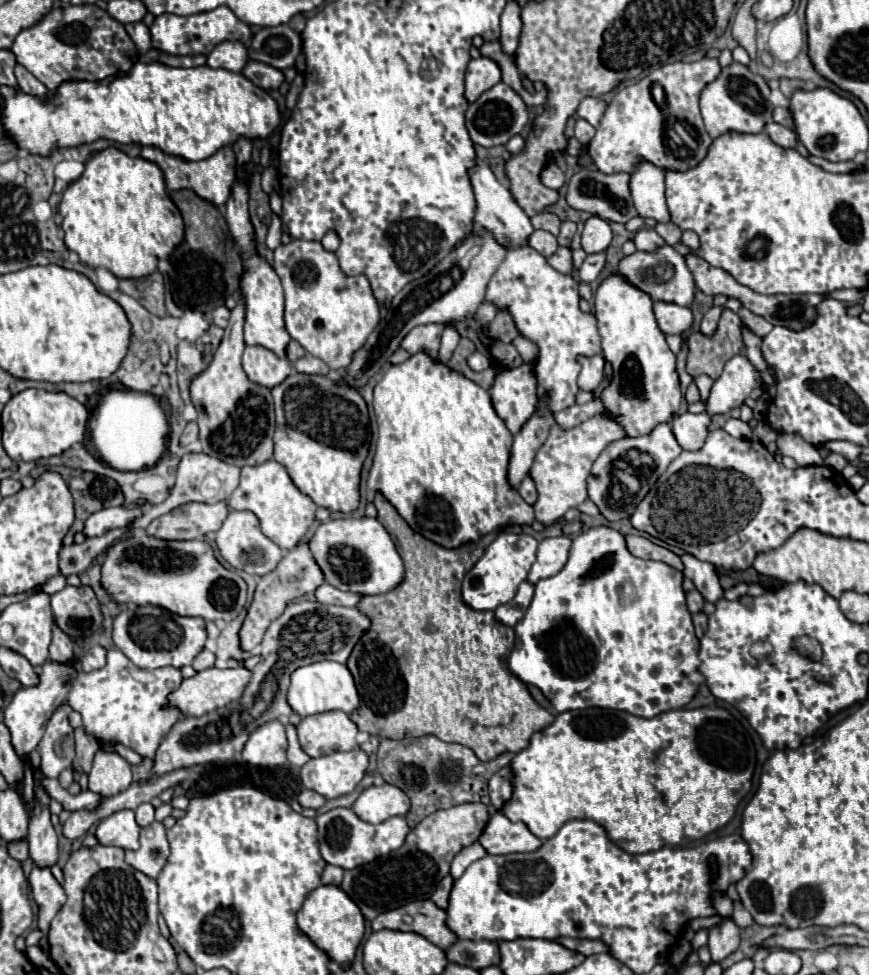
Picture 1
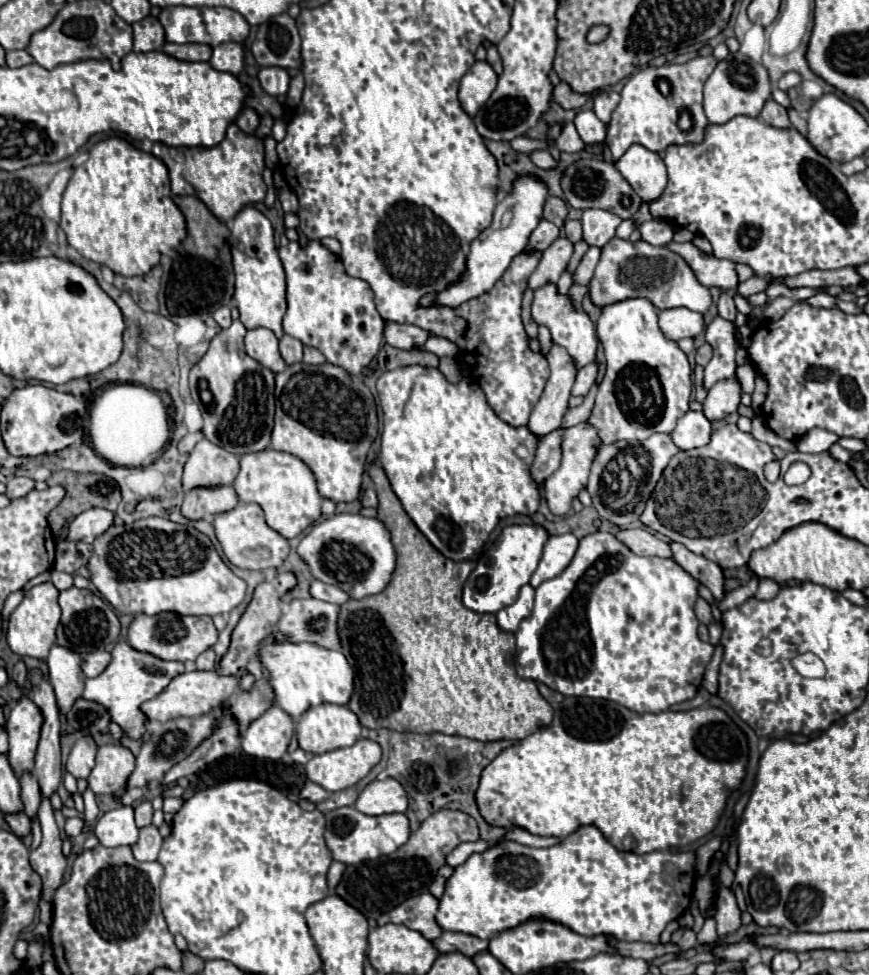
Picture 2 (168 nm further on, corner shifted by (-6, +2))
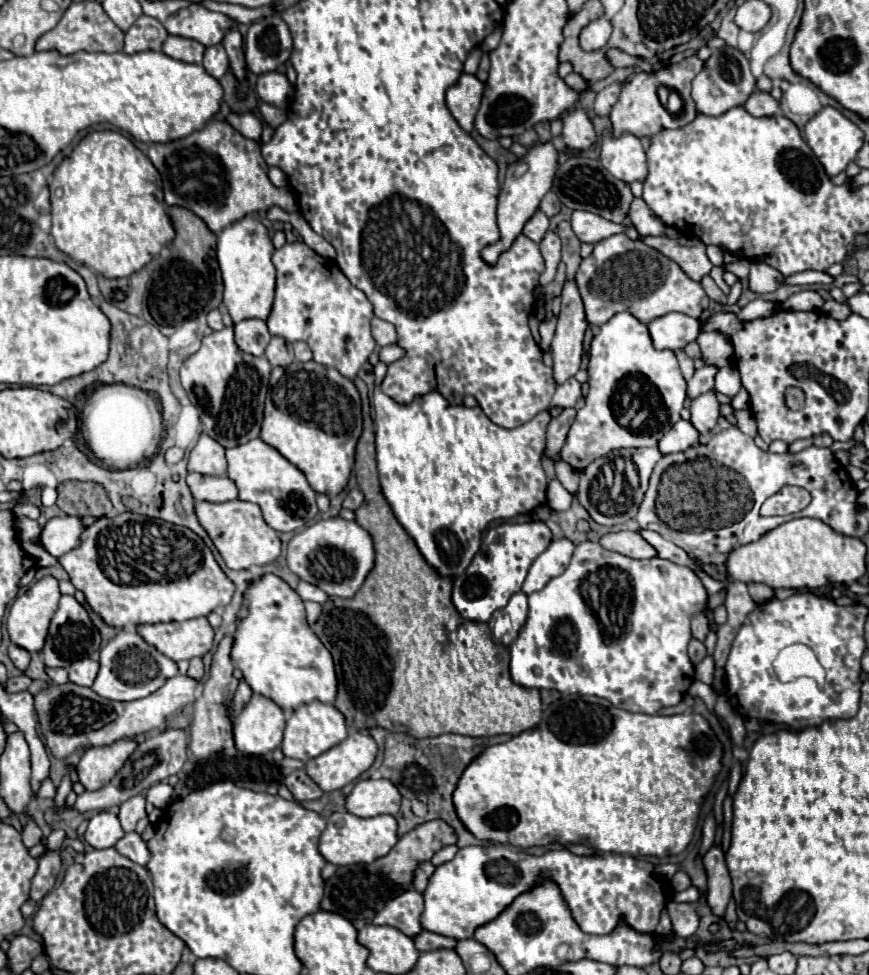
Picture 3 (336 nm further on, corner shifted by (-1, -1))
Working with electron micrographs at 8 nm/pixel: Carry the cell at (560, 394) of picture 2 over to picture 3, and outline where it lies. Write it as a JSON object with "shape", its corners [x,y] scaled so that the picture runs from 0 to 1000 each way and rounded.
{"shape":[[[650,287],[646,299],[646,320],[634,351],[636,382],[641,394],[648,394],[666,379],[671,363],[671,341],[675,334],[678,332],[673,326],[664,291],[662,287]]]}

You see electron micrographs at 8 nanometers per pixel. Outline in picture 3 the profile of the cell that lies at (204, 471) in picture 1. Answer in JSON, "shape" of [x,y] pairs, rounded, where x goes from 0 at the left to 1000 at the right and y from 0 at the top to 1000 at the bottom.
{"shape":[[[234,443],[227,457],[220,462],[217,484],[243,486],[243,488],[261,486],[259,459],[254,459],[254,455],[250,455],[250,451],[245,451],[243,447],[236,447],[236,443]]]}

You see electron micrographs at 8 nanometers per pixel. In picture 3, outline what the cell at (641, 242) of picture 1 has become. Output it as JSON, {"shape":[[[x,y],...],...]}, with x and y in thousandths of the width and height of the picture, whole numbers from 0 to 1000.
{"shape":[[[740,203],[728,205],[724,213],[724,224],[738,242],[763,242],[765,240],[765,230],[761,228],[761,224],[751,219],[751,215],[740,207]]]}

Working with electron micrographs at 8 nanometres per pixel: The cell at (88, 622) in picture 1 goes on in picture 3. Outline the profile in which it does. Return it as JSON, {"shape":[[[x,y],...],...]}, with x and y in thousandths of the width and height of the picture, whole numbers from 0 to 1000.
{"shape":[[[70,611],[68,624],[56,642],[56,652],[47,667],[52,683],[54,685],[79,685],[79,681],[84,677],[102,675],[105,671],[109,671],[114,667],[114,663],[116,663],[116,652],[114,652],[112,644],[105,640],[100,626],[84,611]]]}

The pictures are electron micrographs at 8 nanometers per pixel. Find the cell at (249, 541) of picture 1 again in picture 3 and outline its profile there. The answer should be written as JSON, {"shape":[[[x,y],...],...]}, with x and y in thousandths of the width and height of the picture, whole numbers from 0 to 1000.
{"shape":[[[227,513],[224,527],[229,531],[229,537],[236,542],[236,546],[241,548],[247,562],[252,564],[252,568],[257,570],[259,578],[266,585],[280,585],[291,578],[305,581],[323,568],[321,546],[307,539],[307,535],[303,533],[300,521],[296,517],[280,515],[280,513],[264,513],[259,517],[241,517],[238,513]]]}

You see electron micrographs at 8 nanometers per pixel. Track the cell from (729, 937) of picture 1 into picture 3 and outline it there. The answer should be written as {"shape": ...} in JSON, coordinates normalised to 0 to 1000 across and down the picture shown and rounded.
{"shape":[[[820,866],[811,874],[809,890],[814,896],[814,925],[823,939],[832,939],[841,923],[841,898],[834,886],[834,874],[830,866]]]}

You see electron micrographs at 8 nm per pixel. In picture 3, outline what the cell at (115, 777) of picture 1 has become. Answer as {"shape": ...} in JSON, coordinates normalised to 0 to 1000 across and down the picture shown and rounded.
{"shape":[[[135,759],[132,763],[125,765],[114,765],[114,767],[100,767],[89,784],[89,794],[91,802],[100,810],[114,810],[119,808],[146,782],[146,777],[153,773],[158,767],[155,759]]]}

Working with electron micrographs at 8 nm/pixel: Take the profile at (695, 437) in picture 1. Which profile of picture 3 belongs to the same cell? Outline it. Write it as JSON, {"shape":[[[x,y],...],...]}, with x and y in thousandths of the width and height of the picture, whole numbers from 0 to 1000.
{"shape":[[[781,431],[756,455],[758,464],[765,466],[774,466],[774,464],[788,464],[793,457],[802,455],[804,451],[804,443],[795,437],[795,433]]]}

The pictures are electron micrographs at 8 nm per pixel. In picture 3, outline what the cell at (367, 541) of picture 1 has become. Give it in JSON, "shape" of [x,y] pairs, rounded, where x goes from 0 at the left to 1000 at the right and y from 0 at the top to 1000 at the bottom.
{"shape":[[[376,531],[367,533],[360,539],[353,539],[335,552],[330,558],[330,581],[346,595],[367,601],[379,611],[404,613],[422,593],[432,576],[429,556],[422,544],[418,544],[409,533]]]}

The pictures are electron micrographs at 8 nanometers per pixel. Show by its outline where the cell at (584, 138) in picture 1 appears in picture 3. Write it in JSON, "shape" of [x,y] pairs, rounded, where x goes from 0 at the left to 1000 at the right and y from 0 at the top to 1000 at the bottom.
{"shape":[[[662,111],[648,119],[646,144],[659,154],[675,154],[680,148],[685,148],[687,139],[682,127],[669,111]]]}

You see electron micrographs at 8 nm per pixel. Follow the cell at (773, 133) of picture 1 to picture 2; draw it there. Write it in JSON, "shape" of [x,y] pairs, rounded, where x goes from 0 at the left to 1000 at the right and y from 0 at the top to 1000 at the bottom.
{"shape":[[[891,102],[881,104],[881,108],[879,108],[877,116],[875,116],[875,122],[879,126],[888,128],[888,130],[895,130],[895,132],[909,132],[911,130],[911,126],[907,122],[907,114],[900,108],[895,108]]]}

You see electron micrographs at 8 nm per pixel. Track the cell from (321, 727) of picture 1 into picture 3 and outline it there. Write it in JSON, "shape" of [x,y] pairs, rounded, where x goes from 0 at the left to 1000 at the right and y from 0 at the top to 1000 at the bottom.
{"shape":[[[358,720],[349,722],[346,726],[339,726],[335,736],[330,738],[323,769],[333,777],[342,777],[346,782],[358,779],[360,775],[367,775],[369,771],[383,767],[383,763],[390,763],[399,755],[399,745],[395,732],[381,724],[381,722],[369,722],[369,720]]]}

